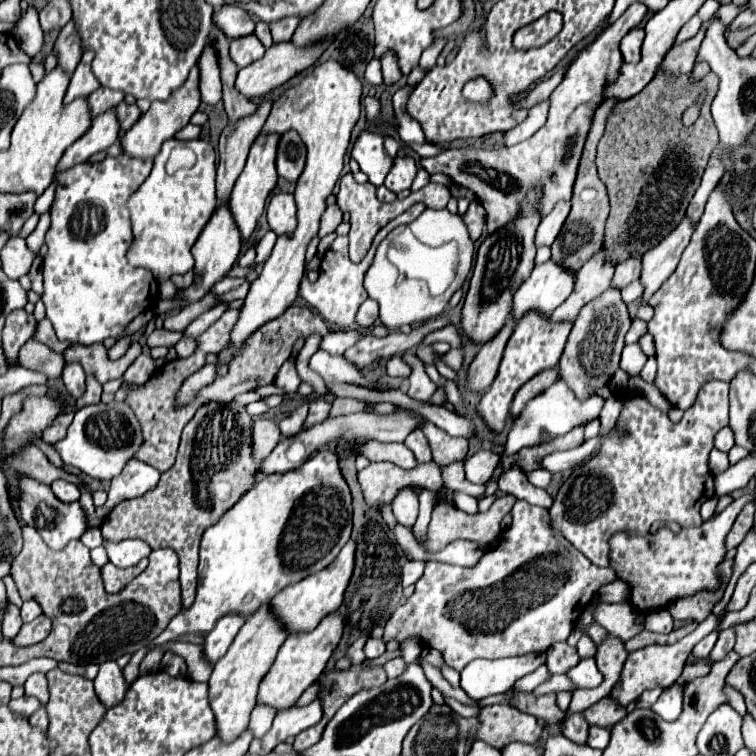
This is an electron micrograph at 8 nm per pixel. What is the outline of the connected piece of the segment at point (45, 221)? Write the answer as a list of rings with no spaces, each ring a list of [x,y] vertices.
[[[49,212],[40,215],[35,230],[26,239],[28,248],[34,252],[36,257],[39,256],[40,248],[45,243],[45,235],[50,227],[50,224],[51,217]]]

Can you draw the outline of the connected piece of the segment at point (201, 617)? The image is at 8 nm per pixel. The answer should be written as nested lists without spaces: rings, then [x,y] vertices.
[[[328,448],[318,450],[300,468],[266,476],[262,482],[254,484],[240,500],[234,504],[226,516],[218,520],[216,526],[204,530],[200,542],[200,566],[198,566],[198,592],[192,606],[180,610],[168,624],[168,628],[148,644],[148,648],[176,640],[182,634],[192,634],[198,638],[208,636],[216,622],[226,614],[240,614],[244,618],[252,616],[264,602],[270,602],[282,588],[304,580],[308,574],[316,574],[326,568],[340,552],[340,548],[350,540],[352,530],[352,498],[346,480],[340,474],[338,458]]]

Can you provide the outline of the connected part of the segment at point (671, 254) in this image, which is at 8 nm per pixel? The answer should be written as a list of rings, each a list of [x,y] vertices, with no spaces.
[[[684,218],[676,226],[676,230],[672,230],[656,248],[648,250],[642,256],[642,274],[640,274],[640,282],[644,286],[644,292],[642,292],[642,298],[640,298],[642,304],[646,304],[650,300],[650,296],[676,270],[680,254],[688,246],[692,232],[694,232],[694,224],[688,218]]]

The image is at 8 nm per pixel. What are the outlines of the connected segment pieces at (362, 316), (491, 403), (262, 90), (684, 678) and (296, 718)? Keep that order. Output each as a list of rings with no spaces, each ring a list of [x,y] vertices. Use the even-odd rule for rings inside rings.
[[[372,298],[364,300],[364,304],[360,306],[360,310],[356,314],[356,322],[364,328],[370,328],[376,322],[376,318],[378,318],[378,304]]]
[[[528,312],[524,316],[524,320],[520,320],[520,324],[516,324],[516,328],[504,348],[504,356],[502,356],[498,374],[496,374],[490,390],[478,402],[478,414],[490,432],[498,434],[504,430],[504,424],[508,418],[508,408],[510,408],[512,398],[518,392],[518,388],[524,386],[528,380],[532,380],[538,372],[544,372],[558,364],[558,358],[564,350],[570,328],[572,328],[572,324],[550,324],[548,316],[540,316],[538,312]]]
[[[284,42],[284,44],[276,44],[272,48],[268,48],[268,52],[264,54],[264,58],[252,62],[250,66],[246,68],[240,68],[238,70],[238,76],[236,76],[236,90],[240,94],[244,94],[246,98],[250,100],[258,100],[258,98],[264,98],[266,94],[270,94],[274,88],[286,84],[290,78],[294,78],[298,72],[306,70],[308,66],[312,66],[320,54],[324,52],[324,48],[328,46],[328,42],[322,42],[318,46],[310,46],[310,48],[296,48],[292,46],[292,42]]]
[[[694,660],[690,664],[686,664],[682,676],[676,680],[676,684],[686,684],[692,682],[694,678],[706,676],[711,670],[711,664],[708,660]]]
[[[316,698],[314,702],[310,702],[308,706],[294,706],[288,710],[278,710],[276,718],[274,718],[274,726],[272,730],[264,736],[264,738],[256,738],[250,744],[250,752],[252,754],[268,754],[272,752],[272,748],[280,742],[284,742],[288,736],[296,736],[298,732],[316,726],[322,720],[322,704],[320,698]]]

